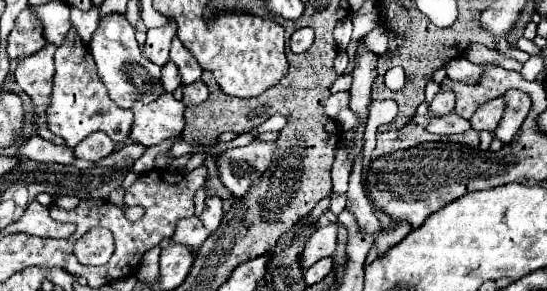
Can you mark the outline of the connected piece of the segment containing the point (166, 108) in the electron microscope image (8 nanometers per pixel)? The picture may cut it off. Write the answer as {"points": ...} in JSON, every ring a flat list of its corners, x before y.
{"points":[[170,93,160,95,152,103,136,101,132,105,132,113,134,125,128,137,146,147,168,137,180,137,184,129,184,103,176,101]]}

